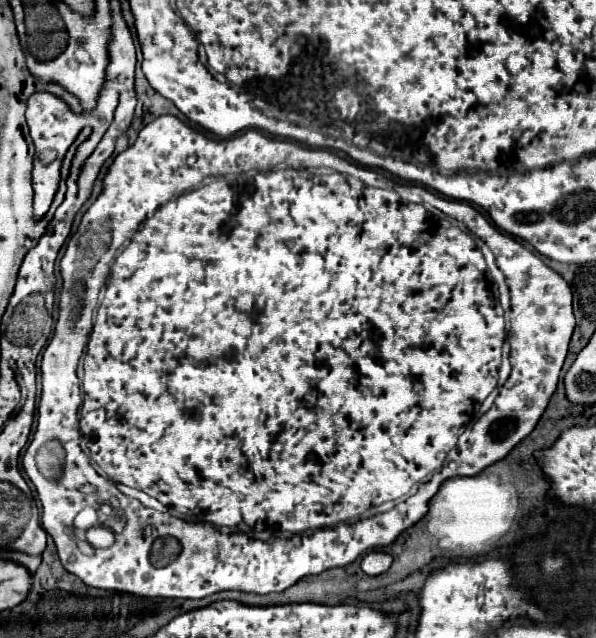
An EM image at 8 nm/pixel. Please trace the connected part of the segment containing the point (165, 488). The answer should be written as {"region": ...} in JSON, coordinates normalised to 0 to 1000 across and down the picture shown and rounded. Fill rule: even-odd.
{"region":[[[268,182],[268,185],[262,185],[262,188],[258,188],[258,191],[252,191],[252,194],[245,194],[245,197],[242,197],[242,201],[238,201],[238,204],[235,204],[235,210],[232,210],[232,216],[228,216],[228,223],[225,223],[225,226],[221,226],[221,229],[218,229],[218,232],[215,232],[215,235],[208,235],[208,238],[201,238],[201,241],[198,241],[198,245],[195,245],[195,248],[191,248],[191,254],[188,254],[188,257],[185,257],[185,260],[181,260],[181,266],[178,266],[178,273],[174,273],[174,279],[171,279],[171,301],[168,301],[168,304],[164,304],[164,310],[161,310],[161,313],[158,313],[158,320],[154,320],[154,323],[151,323],[151,326],[148,326],[148,329],[144,329],[144,332],[141,332],[141,339],[138,339],[138,348],[134,348],[134,354],[131,354],[131,361],[128,361],[128,367],[124,367],[124,370],[121,370],[121,373],[117,373],[117,379],[114,379],[114,389],[111,389],[111,398],[107,398],[107,404],[104,404],[104,411],[101,411],[101,426],[104,426],[104,458],[101,458],[101,498],[97,498],[97,508],[94,508],[94,517],[91,517],[91,530],[87,530],[87,536],[84,536],[84,539],[81,539],[81,545],[77,545],[77,549],[74,549],[74,558],[70,558],[70,567],[74,567],[74,571],[70,571],[70,630],[67,630],[67,636],[64,636],[64,671],[60,671],[60,680],[57,680],[57,690],[54,690],[54,693],[50,693],[50,699],[47,699],[47,705],[44,705],[44,712],[40,712],[40,718],[37,718],[37,730],[40,730],[40,737],[44,737],[44,743],[47,743],[47,749],[50,749],[50,752],[54,752],[54,759],[57,759],[57,762],[60,762],[60,771],[64,771],[64,777],[67,777],[67,787],[70,787],[70,796],[74,796],[74,803],[70,803],[70,824],[74,824],[74,831],[77,831],[77,834],[81,834],[81,837],[82,837],[82,839],[84,839],[84,840],[86,840],[86,842],[87,842],[87,843],[91,843],[91,845],[89,845],[89,848],[91,848],[91,853],[94,853],[94,859],[97,859],[97,871],[101,871],[101,878],[104,878],[104,884],[107,884],[107,890],[111,890],[111,893],[114,893],[114,897],[117,897],[117,900],[124,900],[124,903],[131,903],[131,906],[134,906],[134,909],[138,909],[138,912],[141,912],[141,915],[144,915],[144,918],[158,918],[158,922],[171,922],[171,925],[195,925],[195,928],[215,928],[215,931],[225,931],[225,934],[245,934],[245,937],[342,937],[342,934],[352,934],[352,931],[362,931],[362,928],[372,928],[372,925],[399,925],[399,928],[426,928],[426,931],[453,931],[453,928],[470,928],[470,925],[477,925],[477,922],[487,922],[487,918],[490,918],[490,915],[497,915],[497,912],[500,912],[500,909],[503,909],[503,906],[510,906],[510,903],[520,903],[520,900],[537,900],[537,897],[544,897],[544,893],[554,893],[554,890],[567,890],[567,887],[584,887],[584,884],[591,884],[591,881],[594,881],[594,878],[597,878],[597,875],[601,875],[601,871],[607,871],[607,868],[611,868],[611,865],[614,865],[614,862],[621,862],[621,859],[628,859],[628,856],[651,856],[651,853],[658,853],[658,850],[661,850],[661,846],[664,846],[664,843],[668,843],[668,840],[671,840],[671,837],[674,837],[674,834],[678,834],[678,831],[681,831],[681,828],[688,828],[688,824],[695,824],[695,821],[698,821],[698,818],[701,818],[701,815],[705,815],[705,812],[708,812],[708,809],[711,809],[711,806],[715,806],[715,803],[718,803],[718,784],[721,784],[721,781],[725,781],[725,777],[728,777],[728,774],[732,774],[732,768],[735,768],[735,762],[738,762],[738,759],[742,759],[742,755],[745,755],[745,752],[752,752],[752,749],[758,749],[758,746],[799,746],[799,743],[802,743],[802,740],[805,740],[805,737],[812,737],[812,734],[815,734],[815,730],[822,730],[822,727],[829,727],[829,715],[832,715],[832,724],[836,724],[836,721],[842,721],[842,718],[846,718],[846,715],[849,715],[849,712],[852,712],[852,708],[856,708],[856,705],[859,705],[859,702],[862,702],[862,699],[866,699],[866,696],[869,696],[869,693],[872,693],[872,690],[879,690],[879,687],[883,687],[883,683],[886,683],[886,680],[889,680],[889,677],[893,677],[893,674],[896,674],[896,668],[899,668],[899,661],[903,661],[903,658],[906,658],[906,652],[909,652],[909,646],[913,646],[913,643],[916,643],[916,636],[919,636],[919,627],[923,627],[923,621],[926,621],[926,618],[930,618],[930,611],[933,611],[933,605],[936,605],[936,592],[940,592],[940,580],[943,580],[943,571],[946,571],[946,561],[950,561],[950,552],[953,552],[953,536],[956,536],[956,527],[960,527],[960,520],[963,520],[963,489],[960,489],[960,455],[956,455],[956,448],[953,448],[953,442],[950,442],[950,439],[946,439],[946,436],[943,436],[943,433],[940,433],[940,429],[936,429],[936,426],[930,426],[930,423],[926,423],[926,420],[919,420],[919,417],[916,417],[916,414],[913,414],[913,411],[909,411],[909,408],[906,408],[906,404],[903,404],[903,401],[899,401],[899,398],[893,398],[893,395],[889,395],[889,392],[883,392],[883,389],[879,389],[879,386],[876,386],[876,382],[872,382],[872,379],[866,379],[866,376],[862,376],[862,373],[859,373],[859,370],[852,370],[852,367],[846,367],[846,364],[839,364],[839,361],[836,361],[836,357],[832,357],[832,354],[829,354],[829,351],[822,351],[822,348],[819,348],[819,342],[815,342],[815,339],[812,339],[812,335],[809,335],[809,332],[805,332],[805,329],[799,329],[799,326],[792,326],[792,323],[789,323],[789,320],[782,320],[782,317],[758,317],[758,315],[762,315],[762,313],[757,313],[757,312],[755,312],[755,313],[753,313],[753,312],[750,312],[750,313],[748,313],[748,312],[747,312],[747,310],[740,310],[740,309],[737,309],[737,307],[735,307],[735,306],[733,306],[733,304],[732,304],[732,303],[728,303],[728,301],[725,301],[725,299],[721,299],[721,298],[720,298],[720,296],[716,296],[716,295],[713,295],[713,293],[711,293],[711,292],[708,292],[708,290],[703,290],[703,288],[695,288],[695,287],[693,287],[693,288],[690,288],[690,287],[678,287],[678,285],[674,285],[674,284],[671,284],[671,287],[669,287],[669,284],[668,284],[668,282],[664,282],[664,281],[661,281],[661,279],[654,279],[654,277],[651,277],[651,276],[649,276],[649,274],[648,274],[648,273],[644,273],[644,271],[643,271],[643,270],[639,270],[639,268],[636,268],[636,266],[633,266],[633,265],[628,265],[628,263],[621,263],[621,262],[614,262],[614,260],[609,260],[609,259],[604,259],[604,260],[602,260],[602,259],[601,259],[601,257],[597,257],[597,255],[594,255],[594,254],[587,254],[587,251],[581,251],[581,248],[570,248],[570,245],[564,245],[564,241],[560,241],[560,238],[550,238],[550,235],[549,235],[549,234],[547,234],[547,232],[518,232],[518,230],[515,230],[515,229],[513,229],[513,227],[508,227],[508,226],[505,226],[505,224],[502,224],[502,221],[497,221],[497,219],[490,219],[490,218],[477,218],[477,216],[471,216],[471,215],[466,215],[466,213],[458,213],[458,212],[455,212],[455,210],[453,210],[453,213],[448,213],[448,212],[450,212],[450,208],[448,208],[448,207],[445,207],[445,205],[438,205],[438,204],[435,204],[435,202],[430,202],[430,201],[416,201],[416,202],[413,202],[413,204],[404,204],[404,205],[403,205],[403,207],[398,207],[398,208],[396,208],[396,210],[393,210],[393,213],[386,213],[386,216],[371,216],[371,215],[367,215],[367,213],[362,213],[362,212],[361,212],[361,210],[356,210],[356,213],[346,213],[346,204],[341,204],[341,202],[342,202],[342,201],[337,201],[337,199],[336,199],[336,202],[334,202],[334,204],[332,204],[332,197],[331,197],[331,201],[329,201],[329,202],[324,202],[324,201],[320,201],[320,199],[319,199],[319,197],[312,197],[312,194],[309,194],[309,191],[302,191],[302,188],[299,188],[299,185],[295,185],[295,182]],[[409,270],[413,270],[413,273],[409,273],[409,276],[403,276],[403,279],[396,279],[396,282],[386,282],[386,279],[383,279],[383,276],[378,276],[378,274],[381,274],[381,273],[401,273],[401,271],[409,271]],[[356,277],[357,277],[357,279],[362,279],[362,282],[359,282],[359,285],[352,285],[352,292],[332,292],[332,288],[336,288],[336,290],[337,290],[337,288],[341,288],[341,287],[342,287],[342,288],[344,288],[344,287],[347,287],[347,279],[351,279],[351,281],[352,281],[352,279],[356,279]],[[785,365],[789,365],[789,367],[790,367],[790,368],[792,368],[792,370],[794,370],[794,371],[795,371],[795,373],[799,373],[799,375],[802,375],[802,376],[804,376],[804,375],[805,375],[805,376],[809,376],[809,387],[802,387],[802,382],[799,382],[799,376],[795,376],[795,373],[792,373],[792,370],[789,370],[789,367],[785,367]],[[218,367],[221,367],[221,376],[215,376],[215,386],[208,386],[208,392],[205,392],[205,398],[201,398],[201,401],[195,401],[195,404],[191,404],[191,398],[195,398],[195,392],[198,392],[198,386],[201,386],[201,382],[205,382],[205,379],[208,379],[208,376],[211,376],[211,373],[218,373]],[[844,426],[846,426],[846,433],[849,433],[849,442],[852,442],[852,448],[856,448],[856,464],[859,464],[859,502],[856,502],[856,520],[852,520],[852,536],[856,536],[856,541],[854,541],[854,538],[852,538],[852,536],[851,536],[851,534],[847,534],[847,536],[846,536],[846,533],[849,533],[849,514],[847,514],[847,502],[846,502],[846,486],[844,486],[844,484],[842,484],[842,480],[839,480],[839,473],[836,473],[836,467],[832,467],[832,461],[829,461],[829,455],[827,455],[827,453],[826,453],[826,451],[829,451],[829,448],[836,448],[836,431],[841,431],[841,429],[836,429],[836,428],[844,428]],[[151,436],[158,436],[158,461],[164,461],[164,464],[166,464],[166,459],[168,459],[168,456],[166,456],[166,458],[164,458],[164,448],[171,448],[171,442],[176,442],[176,445],[174,445],[174,448],[171,448],[171,451],[173,451],[173,450],[176,450],[176,456],[178,456],[178,464],[174,464],[174,473],[171,473],[171,476],[168,476],[168,478],[164,478],[164,467],[163,467],[163,481],[161,481],[161,484],[159,484],[159,487],[158,487],[158,494],[156,494],[156,509],[158,509],[158,511],[154,511],[154,486],[158,486],[158,461],[151,461],[151,458],[148,458],[148,455],[141,455],[141,445],[151,445]],[[128,476],[134,476],[134,486],[131,486],[131,489],[124,489],[124,480],[128,480]],[[836,577],[839,577],[839,578],[837,578],[837,592],[839,592],[839,602],[842,602],[842,600],[844,600],[844,599],[846,599],[846,596],[849,596],[849,594],[851,594],[851,592],[852,592],[852,589],[854,589],[854,586],[856,586],[856,592],[852,592],[852,596],[849,596],[849,602],[846,602],[846,605],[842,605],[842,608],[839,608],[839,618],[837,618],[837,614],[834,614],[834,613],[831,613],[831,611],[832,611],[832,608],[834,608],[834,607],[836,607]],[[473,755],[537,755],[537,759],[473,759]],[[188,784],[195,784],[195,787],[198,787],[198,796],[195,796],[195,799],[201,799],[201,803],[205,803],[205,806],[201,806],[201,812],[205,812],[205,815],[208,815],[208,821],[211,821],[211,824],[208,824],[208,831],[205,831],[205,837],[198,837],[198,840],[195,840],[195,846],[191,846],[191,853],[188,853],[188,856],[183,856],[183,839],[185,839],[185,829],[181,829],[181,828],[178,828],[178,824],[174,824],[174,823],[164,823],[164,821],[168,821],[168,820],[169,820],[169,815],[171,815],[171,817],[173,817],[173,813],[174,813],[174,810],[173,810],[173,809],[176,809],[176,813],[178,813],[178,809],[181,809],[181,810],[183,810],[183,809],[186,809],[186,807],[191,807],[191,804],[193,804],[193,803],[191,803],[191,796],[190,796],[190,793],[188,793]],[[443,831],[445,831],[445,832],[450,832],[450,834],[451,834],[451,835],[453,835],[453,837],[455,837],[455,839],[456,839],[456,840],[446,840],[446,843],[443,843]]]}

